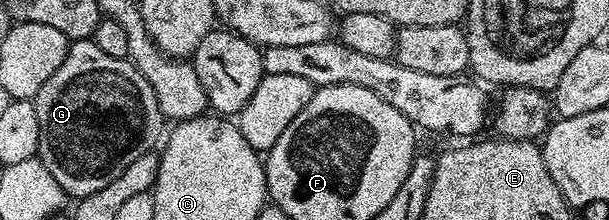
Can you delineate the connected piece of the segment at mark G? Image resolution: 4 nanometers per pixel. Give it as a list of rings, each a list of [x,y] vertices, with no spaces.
[[[77,39],[71,44],[54,77],[42,85],[34,100],[38,109],[40,149],[38,157],[50,169],[54,181],[62,185],[65,196],[76,195],[77,200],[86,198],[98,189],[106,189],[114,177],[127,169],[142,153],[153,150],[160,135],[160,126],[166,123],[164,114],[158,109],[158,97],[150,89],[150,81],[128,59],[115,59],[102,53],[91,39]]]

